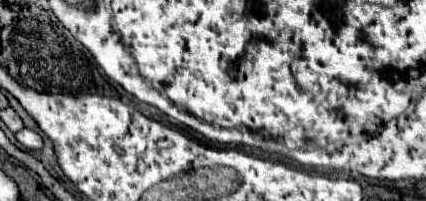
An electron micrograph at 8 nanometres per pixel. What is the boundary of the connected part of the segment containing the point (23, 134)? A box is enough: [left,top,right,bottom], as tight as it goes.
[16,129,42,149]

